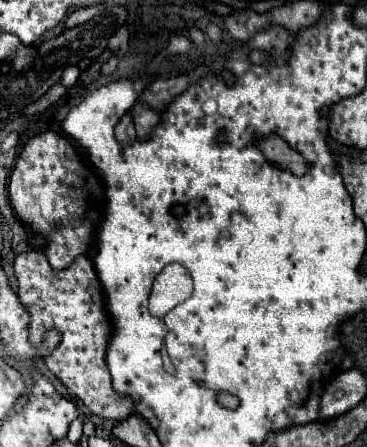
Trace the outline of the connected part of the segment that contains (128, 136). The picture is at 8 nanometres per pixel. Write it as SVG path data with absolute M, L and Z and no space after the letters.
M125 114L119 124L115 126L115 136L121 142L133 142L135 140L135 128L133 128L133 120L129 114Z

